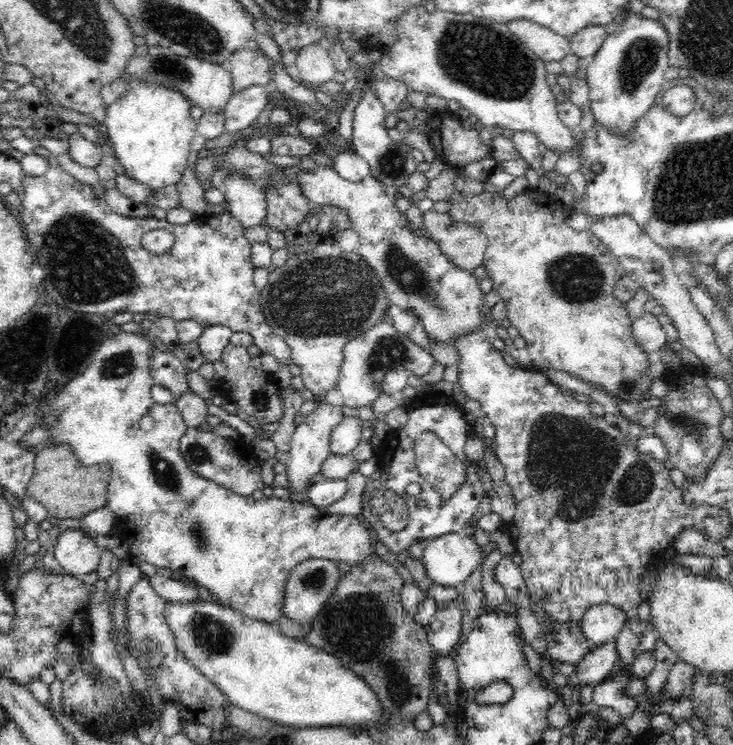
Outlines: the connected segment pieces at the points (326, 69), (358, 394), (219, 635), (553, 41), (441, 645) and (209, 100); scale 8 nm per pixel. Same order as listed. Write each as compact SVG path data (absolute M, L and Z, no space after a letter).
M319 43L304 47L297 54L295 64L300 72L300 78L305 83L323 85L333 80L337 73L329 50Z
M384 316L384 320L378 320L366 332L356 335L345 345L342 366L337 388L343 396L343 404L350 408L358 406L370 406L379 396L382 396L382 380L390 370L404 367L416 376L424 376L435 363L434 357L424 348L414 344L407 336L399 333L392 326L390 317Z
M217 602L168 603L165 608L177 646L188 662L225 694L229 704L296 728L380 727L376 724L384 711L372 688L352 670L340 666L336 656L284 635L277 623L250 619Z
M522 19L511 20L506 26L545 63L560 61L573 53L569 39L548 27Z
M454 600L450 604L436 604L436 614L431 624L426 626L428 642L431 650L439 656L453 653L458 646L458 638L462 625L461 600Z
M151 46L145 56L133 56L124 70L125 76L111 84L104 86L100 95L106 109L116 103L122 96L126 96L132 88L132 83L158 84L162 88L173 88L180 92L191 106L204 109L204 113L222 113L226 104L234 94L232 76L227 64L216 65L212 61L200 60L193 57L179 56L172 49Z

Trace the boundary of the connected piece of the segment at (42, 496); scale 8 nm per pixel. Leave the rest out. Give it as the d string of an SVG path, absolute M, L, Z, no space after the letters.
M68 446L44 447L36 454L34 472L26 486L26 493L28 498L36 500L56 518L84 518L93 510L105 506L110 472L112 469L108 463L85 467Z

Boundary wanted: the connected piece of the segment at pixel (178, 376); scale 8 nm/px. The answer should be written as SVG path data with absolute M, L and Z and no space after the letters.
M160 341L157 343L148 362L153 384L167 388L178 398L180 394L191 390L186 379L188 371L170 350L163 350L164 345Z

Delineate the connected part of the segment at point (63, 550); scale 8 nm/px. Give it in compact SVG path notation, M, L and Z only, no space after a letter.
M81 529L62 531L54 544L54 557L62 573L76 578L97 570L101 552L92 535Z

